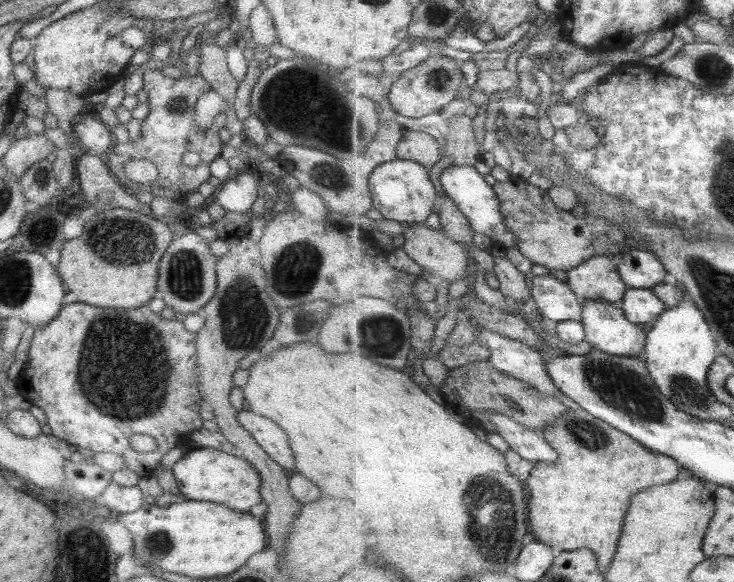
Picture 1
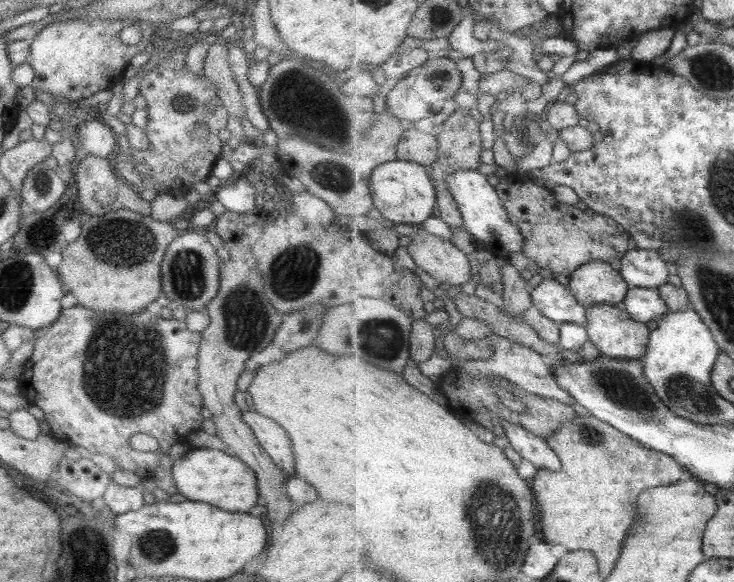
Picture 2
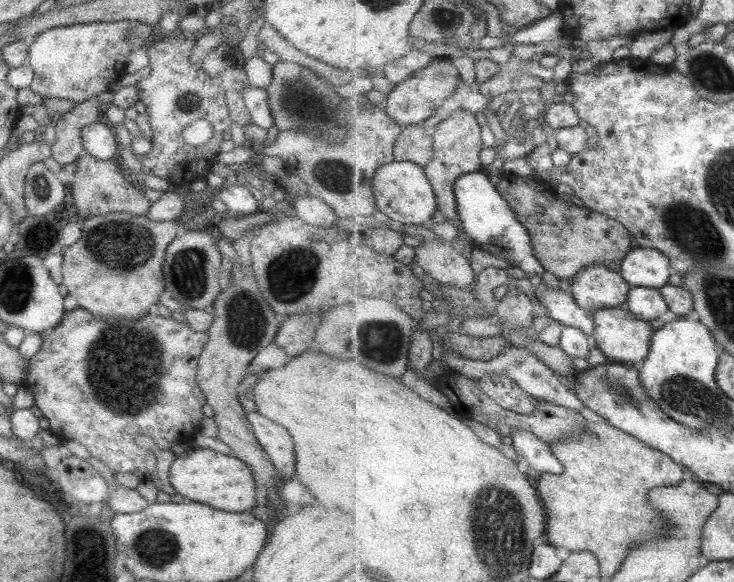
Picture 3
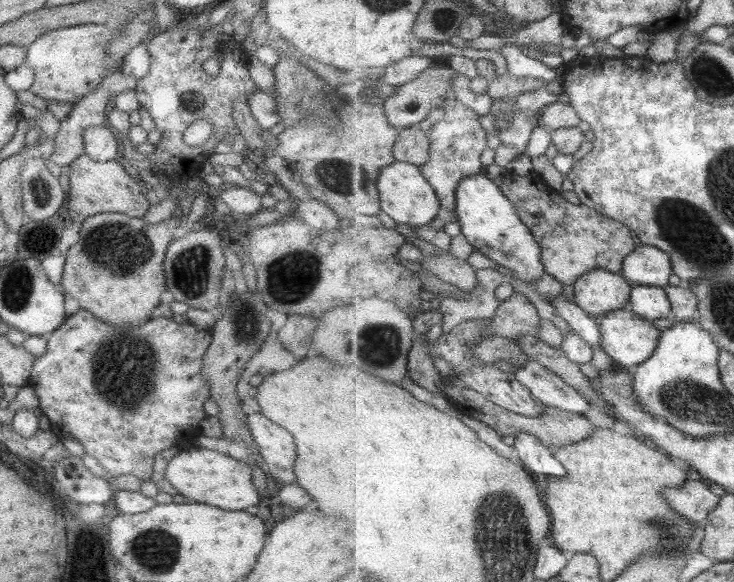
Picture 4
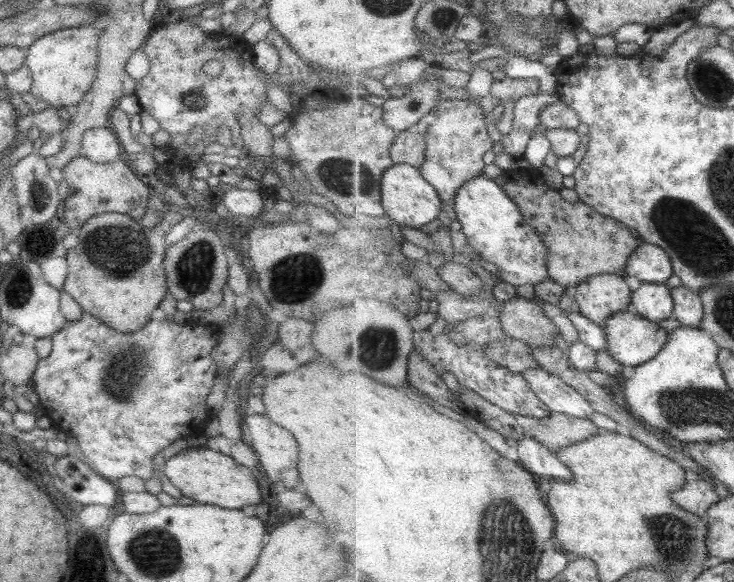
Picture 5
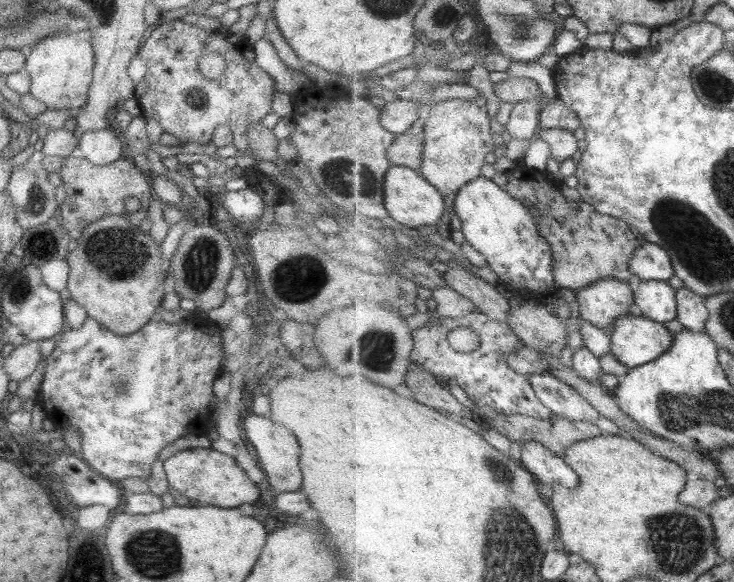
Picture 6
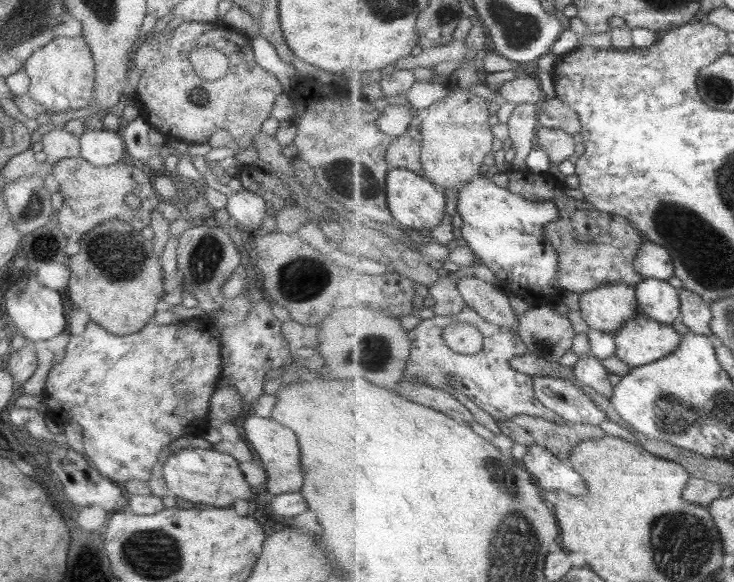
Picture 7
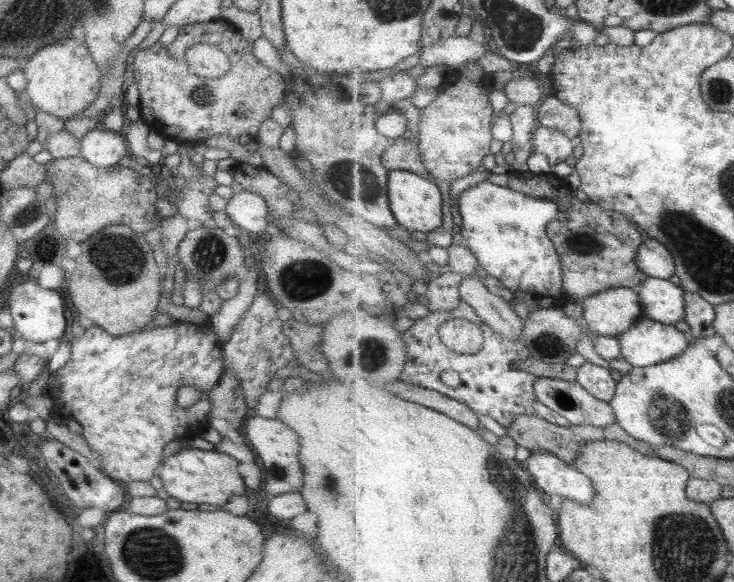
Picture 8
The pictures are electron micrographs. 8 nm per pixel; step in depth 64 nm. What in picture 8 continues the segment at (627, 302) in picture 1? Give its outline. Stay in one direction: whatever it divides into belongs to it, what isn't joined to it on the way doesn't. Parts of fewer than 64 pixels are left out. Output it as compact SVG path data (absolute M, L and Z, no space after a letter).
M650 277L639 289L648 318L675 325L687 316L686 290L669 279Z

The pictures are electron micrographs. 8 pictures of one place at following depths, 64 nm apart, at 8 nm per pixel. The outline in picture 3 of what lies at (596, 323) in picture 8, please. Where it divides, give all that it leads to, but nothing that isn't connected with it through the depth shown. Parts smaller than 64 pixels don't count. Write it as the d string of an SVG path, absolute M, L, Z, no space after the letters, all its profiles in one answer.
M604 264L587 266L575 276L572 285L579 305L592 312L603 308L625 308L633 288L621 272L612 270L612 267Z

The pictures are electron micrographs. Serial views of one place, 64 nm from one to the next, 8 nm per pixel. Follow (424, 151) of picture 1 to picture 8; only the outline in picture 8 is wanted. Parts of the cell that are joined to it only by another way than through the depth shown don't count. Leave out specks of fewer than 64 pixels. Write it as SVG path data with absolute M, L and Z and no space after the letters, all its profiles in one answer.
M400 137L397 143L391 146L384 155L384 162L391 170L409 170L424 178L433 179L421 153L421 137Z

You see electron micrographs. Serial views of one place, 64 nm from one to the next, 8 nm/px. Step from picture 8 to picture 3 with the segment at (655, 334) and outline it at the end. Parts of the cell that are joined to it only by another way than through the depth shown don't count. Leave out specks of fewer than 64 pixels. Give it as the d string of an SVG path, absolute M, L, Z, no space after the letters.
M628 307L603 308L594 313L597 344L612 361L641 365L647 360L657 333L650 322L638 318Z

